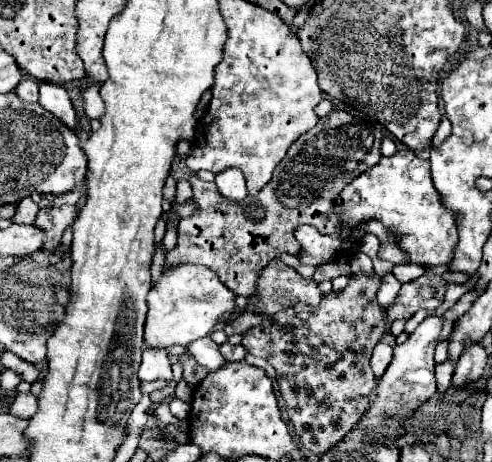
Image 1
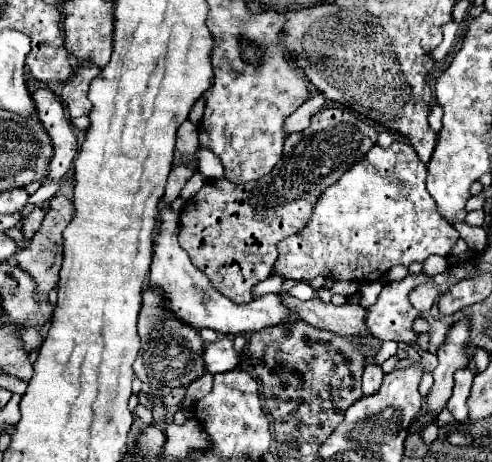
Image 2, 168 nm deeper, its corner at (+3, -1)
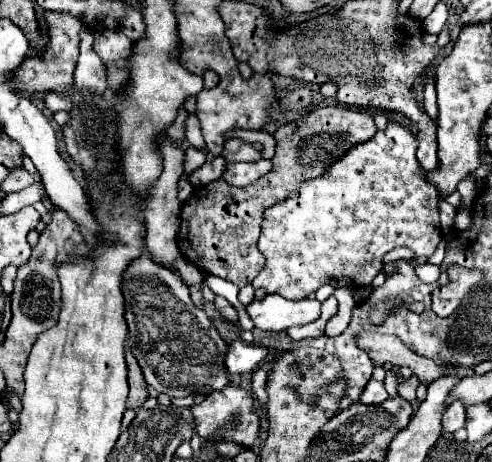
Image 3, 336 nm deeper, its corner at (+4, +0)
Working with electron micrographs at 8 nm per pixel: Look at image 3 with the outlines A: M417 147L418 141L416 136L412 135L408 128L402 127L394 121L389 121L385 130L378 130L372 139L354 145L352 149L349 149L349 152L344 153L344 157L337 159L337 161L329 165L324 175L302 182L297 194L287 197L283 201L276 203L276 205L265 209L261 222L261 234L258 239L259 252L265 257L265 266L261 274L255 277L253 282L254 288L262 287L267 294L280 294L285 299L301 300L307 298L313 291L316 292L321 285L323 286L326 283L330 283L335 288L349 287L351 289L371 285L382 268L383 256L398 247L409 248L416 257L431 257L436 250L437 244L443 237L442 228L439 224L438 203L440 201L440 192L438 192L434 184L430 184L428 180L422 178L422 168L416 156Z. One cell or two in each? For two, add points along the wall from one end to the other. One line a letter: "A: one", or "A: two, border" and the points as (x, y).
A: one

